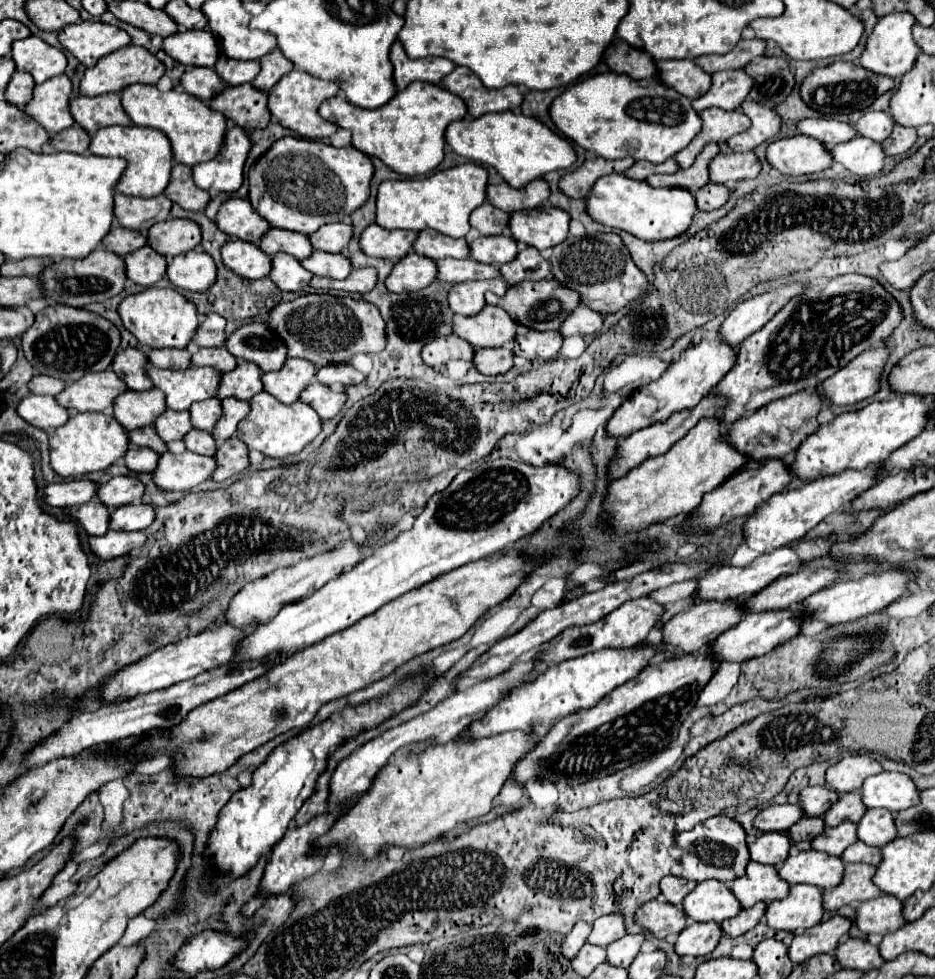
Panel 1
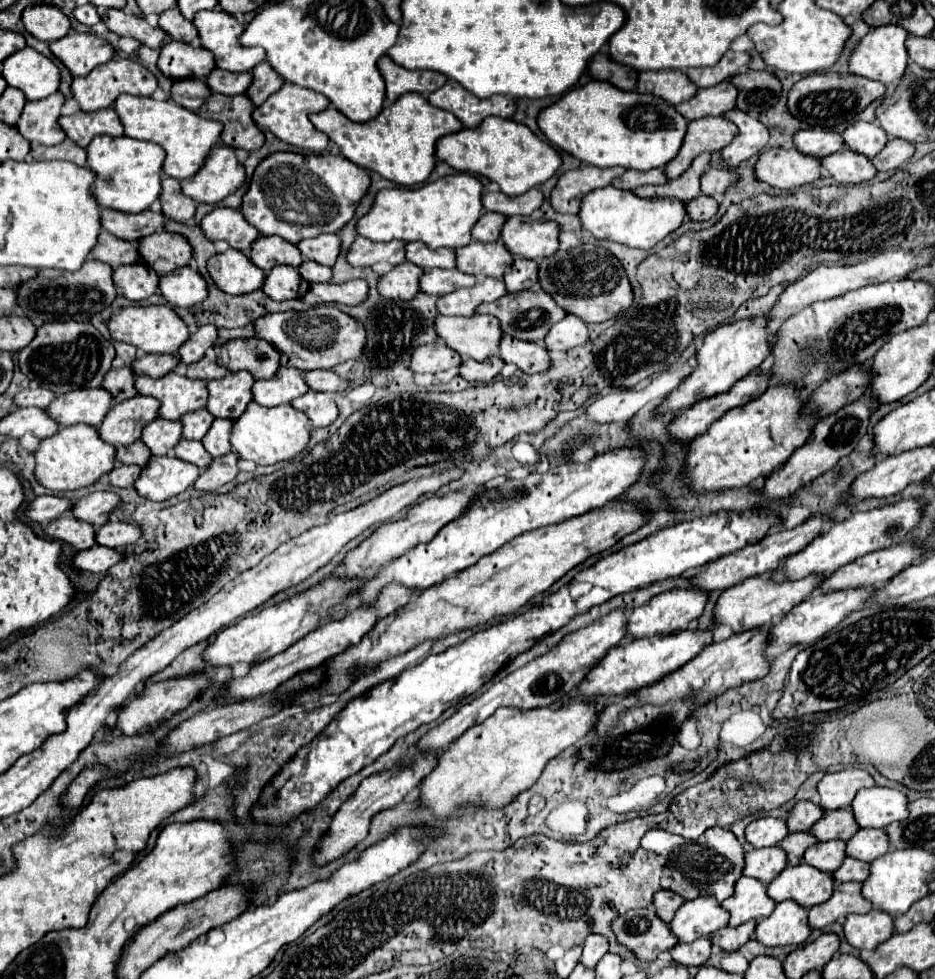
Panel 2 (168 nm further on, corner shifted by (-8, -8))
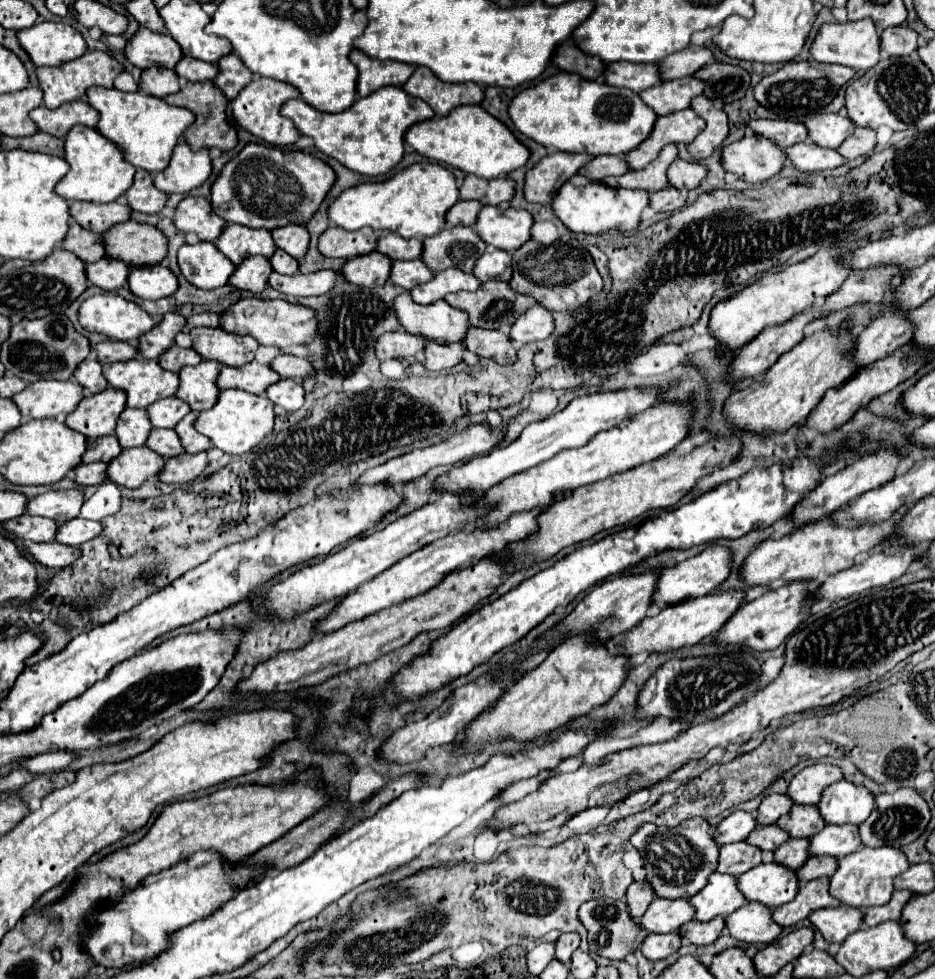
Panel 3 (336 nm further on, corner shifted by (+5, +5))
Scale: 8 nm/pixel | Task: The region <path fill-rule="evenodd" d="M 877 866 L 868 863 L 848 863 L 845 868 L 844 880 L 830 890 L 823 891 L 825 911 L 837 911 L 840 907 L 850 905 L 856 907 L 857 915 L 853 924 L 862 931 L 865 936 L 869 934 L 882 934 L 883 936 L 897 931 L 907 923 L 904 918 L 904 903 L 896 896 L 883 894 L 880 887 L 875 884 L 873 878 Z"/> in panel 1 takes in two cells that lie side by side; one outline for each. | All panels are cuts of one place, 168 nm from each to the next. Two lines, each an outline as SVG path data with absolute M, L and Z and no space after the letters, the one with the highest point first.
M848 863L844 880L830 890L823 891L825 911L837 911L840 907L850 905L856 907L863 901L877 899L883 895L873 878L877 866L868 863Z
M889 894L863 901L857 904L856 910L853 924L856 924L865 936L871 933L885 936L901 929L907 923L903 914L904 903L898 897Z

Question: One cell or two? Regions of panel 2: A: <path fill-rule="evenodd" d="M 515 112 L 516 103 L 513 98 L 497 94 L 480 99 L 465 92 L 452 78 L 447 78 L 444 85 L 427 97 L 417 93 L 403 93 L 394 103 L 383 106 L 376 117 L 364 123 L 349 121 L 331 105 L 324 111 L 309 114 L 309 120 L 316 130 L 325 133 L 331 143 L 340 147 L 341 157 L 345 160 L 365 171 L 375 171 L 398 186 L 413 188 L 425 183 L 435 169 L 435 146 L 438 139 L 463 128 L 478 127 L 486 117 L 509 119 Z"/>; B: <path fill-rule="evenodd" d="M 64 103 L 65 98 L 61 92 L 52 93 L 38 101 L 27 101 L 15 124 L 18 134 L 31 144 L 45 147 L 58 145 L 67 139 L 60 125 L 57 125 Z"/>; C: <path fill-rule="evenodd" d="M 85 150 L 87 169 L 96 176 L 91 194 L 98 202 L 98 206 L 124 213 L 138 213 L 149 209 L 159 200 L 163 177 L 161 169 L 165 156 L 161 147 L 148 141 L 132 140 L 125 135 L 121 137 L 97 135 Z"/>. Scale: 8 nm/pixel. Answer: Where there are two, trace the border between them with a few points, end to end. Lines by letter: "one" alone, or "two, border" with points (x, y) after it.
A: two, border (426, 97), (434, 106), (450, 112), (463, 127)
B: one
C: one

